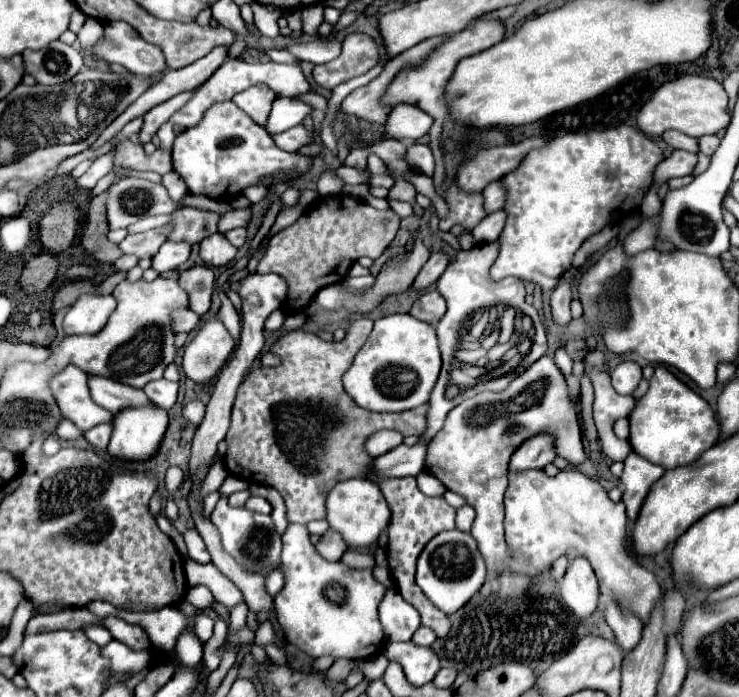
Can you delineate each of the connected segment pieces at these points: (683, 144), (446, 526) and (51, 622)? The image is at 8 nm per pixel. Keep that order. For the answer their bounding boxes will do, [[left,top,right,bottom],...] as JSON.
[[662,130,698,152],[380,476,456,638],[26,606,100,632]]

